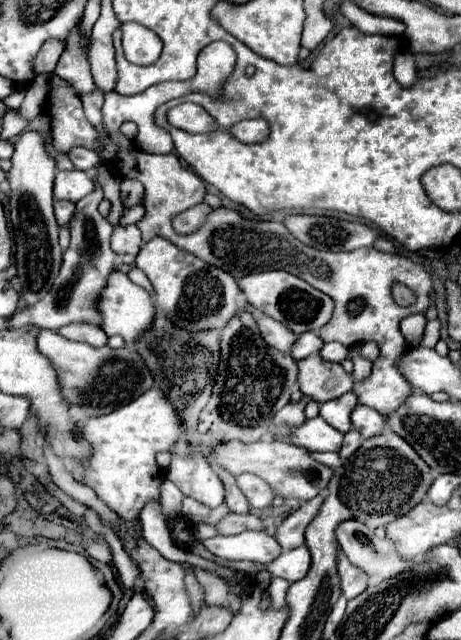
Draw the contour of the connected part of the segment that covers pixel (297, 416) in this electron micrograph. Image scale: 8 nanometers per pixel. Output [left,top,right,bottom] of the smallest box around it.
[274,396,310,426]

